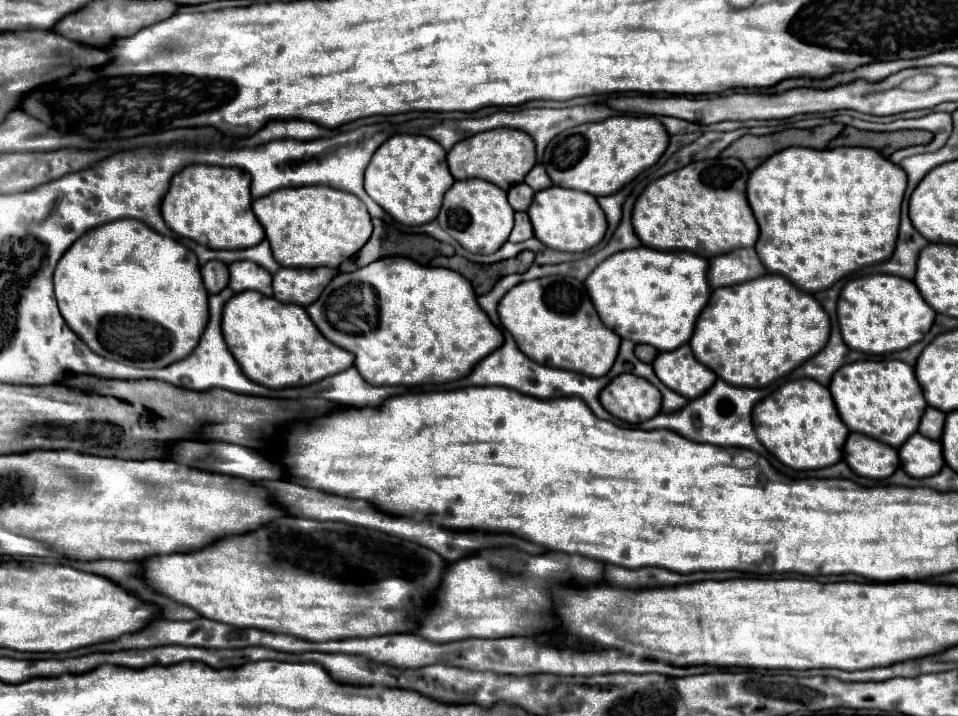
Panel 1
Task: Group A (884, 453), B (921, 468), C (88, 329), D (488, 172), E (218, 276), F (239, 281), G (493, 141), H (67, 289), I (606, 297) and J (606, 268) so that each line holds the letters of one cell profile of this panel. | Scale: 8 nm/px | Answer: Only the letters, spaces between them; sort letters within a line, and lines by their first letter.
A
B
C H
D G
E
F
I J

